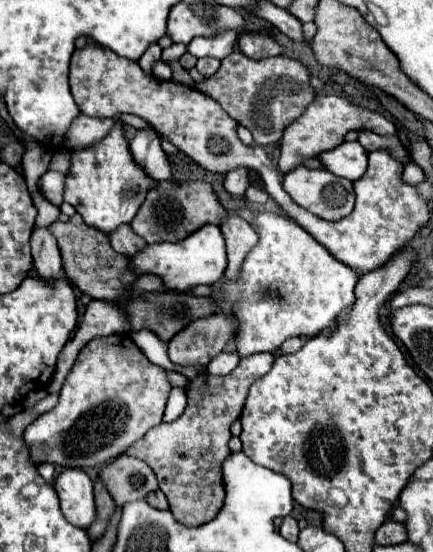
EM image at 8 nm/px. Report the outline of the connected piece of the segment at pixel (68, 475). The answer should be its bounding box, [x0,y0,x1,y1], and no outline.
[53,470,97,530]

